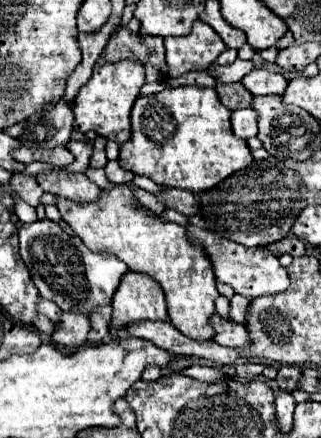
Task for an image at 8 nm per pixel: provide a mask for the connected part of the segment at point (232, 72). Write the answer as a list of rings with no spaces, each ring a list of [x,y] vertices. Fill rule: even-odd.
[[[235,59],[235,63],[233,65],[227,65],[227,67],[213,65],[215,77],[219,77],[221,81],[227,81],[227,83],[241,81],[251,69],[253,69],[253,61],[243,61],[243,59]]]

